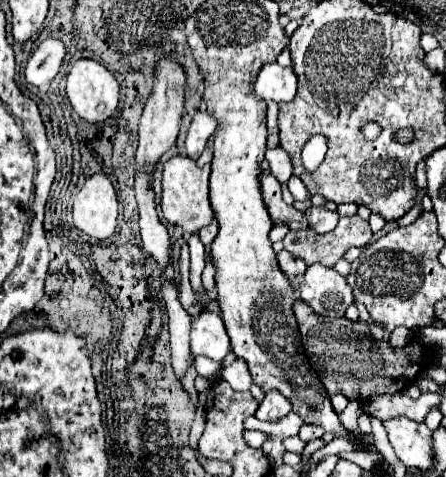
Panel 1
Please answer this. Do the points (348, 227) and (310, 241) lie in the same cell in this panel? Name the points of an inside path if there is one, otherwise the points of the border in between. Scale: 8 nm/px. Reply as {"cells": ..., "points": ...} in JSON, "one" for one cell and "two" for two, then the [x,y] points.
{"cells":"one","points":[[346,235]]}

